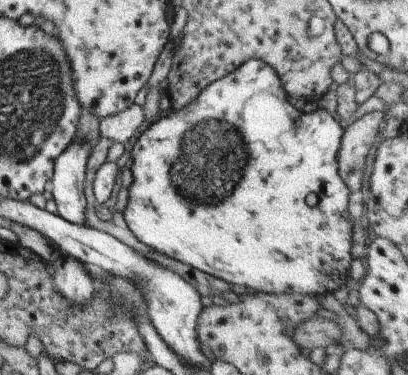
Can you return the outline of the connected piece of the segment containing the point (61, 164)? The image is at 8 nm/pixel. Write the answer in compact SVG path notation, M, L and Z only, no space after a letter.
M72 140L69 148L55 161L49 188L61 218L86 226L84 195L85 169L92 145Z

